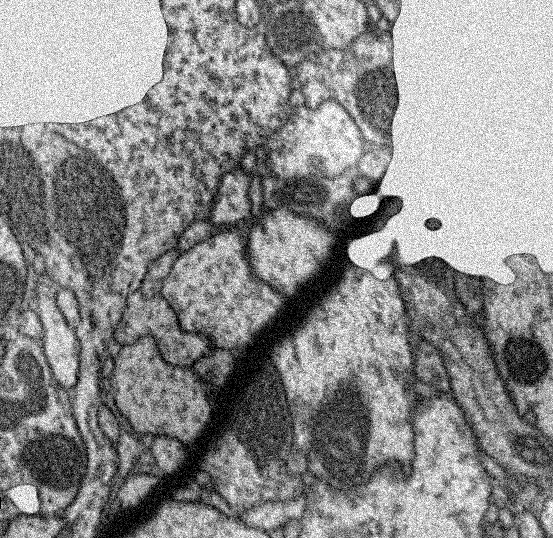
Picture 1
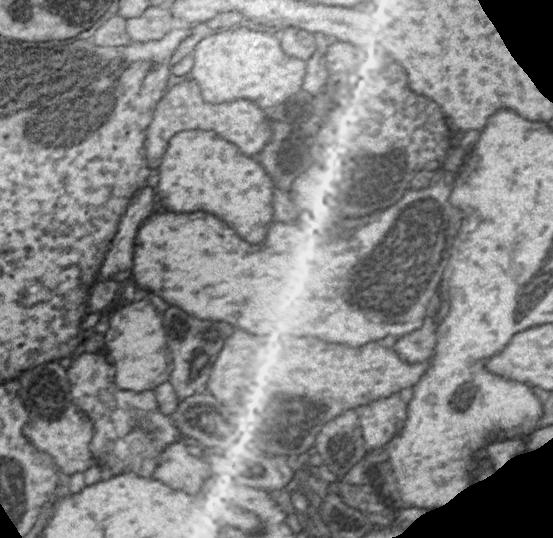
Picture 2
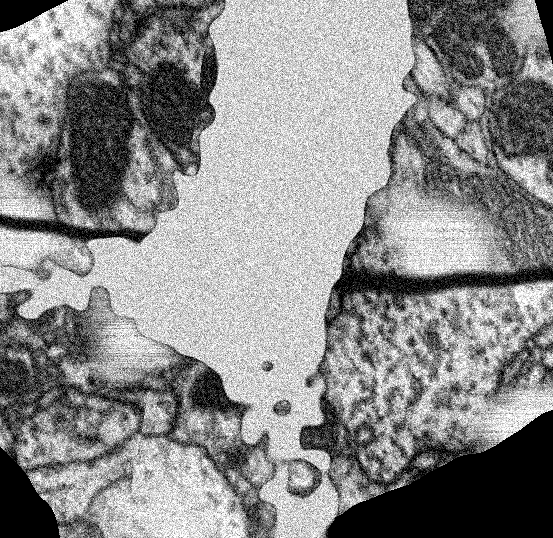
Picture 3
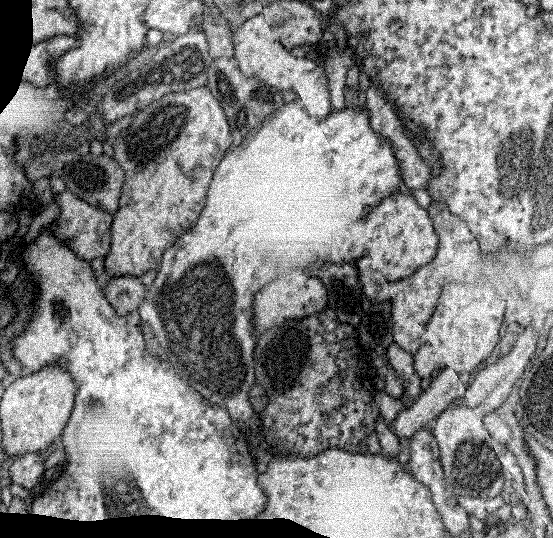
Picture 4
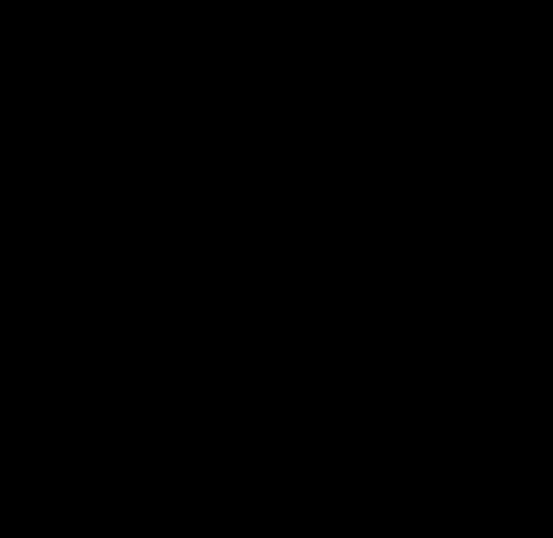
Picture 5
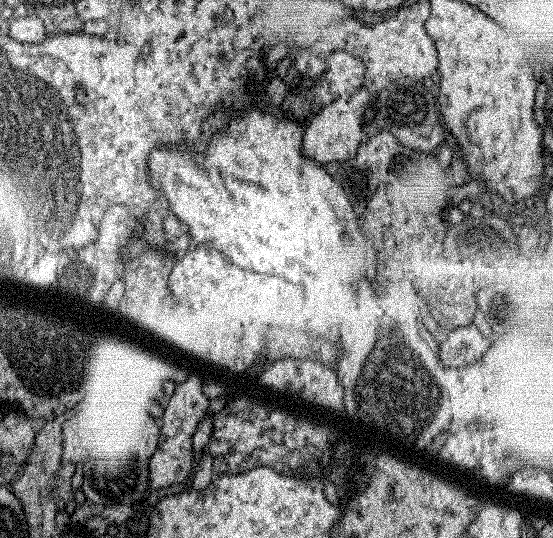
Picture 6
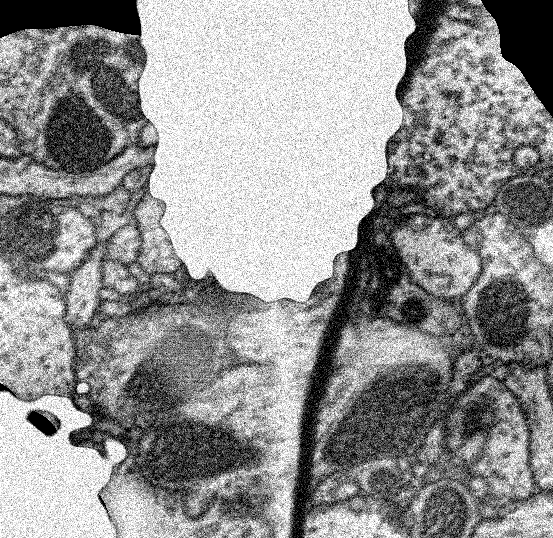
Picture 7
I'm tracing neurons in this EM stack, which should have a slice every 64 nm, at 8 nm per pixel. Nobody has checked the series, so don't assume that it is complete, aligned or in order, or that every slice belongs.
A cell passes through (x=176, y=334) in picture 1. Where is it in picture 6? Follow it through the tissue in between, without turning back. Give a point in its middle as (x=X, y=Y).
(x=221, y=356)

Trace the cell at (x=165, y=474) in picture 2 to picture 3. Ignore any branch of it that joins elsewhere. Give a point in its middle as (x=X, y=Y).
(x=61, y=493)

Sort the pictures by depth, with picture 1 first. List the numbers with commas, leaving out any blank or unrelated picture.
1, 7, 3, 2, 4, 6

